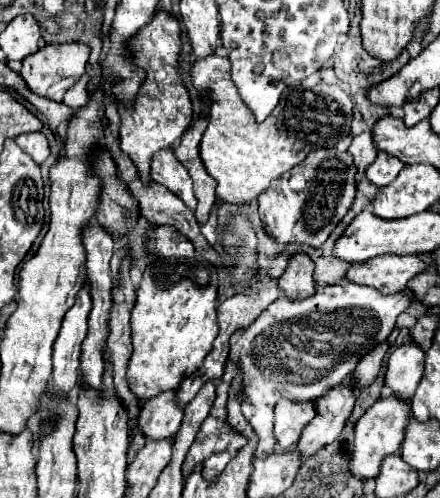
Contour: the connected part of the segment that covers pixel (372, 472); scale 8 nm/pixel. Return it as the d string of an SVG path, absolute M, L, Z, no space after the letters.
M386 396L380 398L368 412L356 422L356 438L354 438L354 454L350 462L352 474L360 478L376 478L380 472L382 460L390 454L398 454L400 446L406 438L406 426L412 420L412 410L410 410L410 400L402 402L396 396Z

